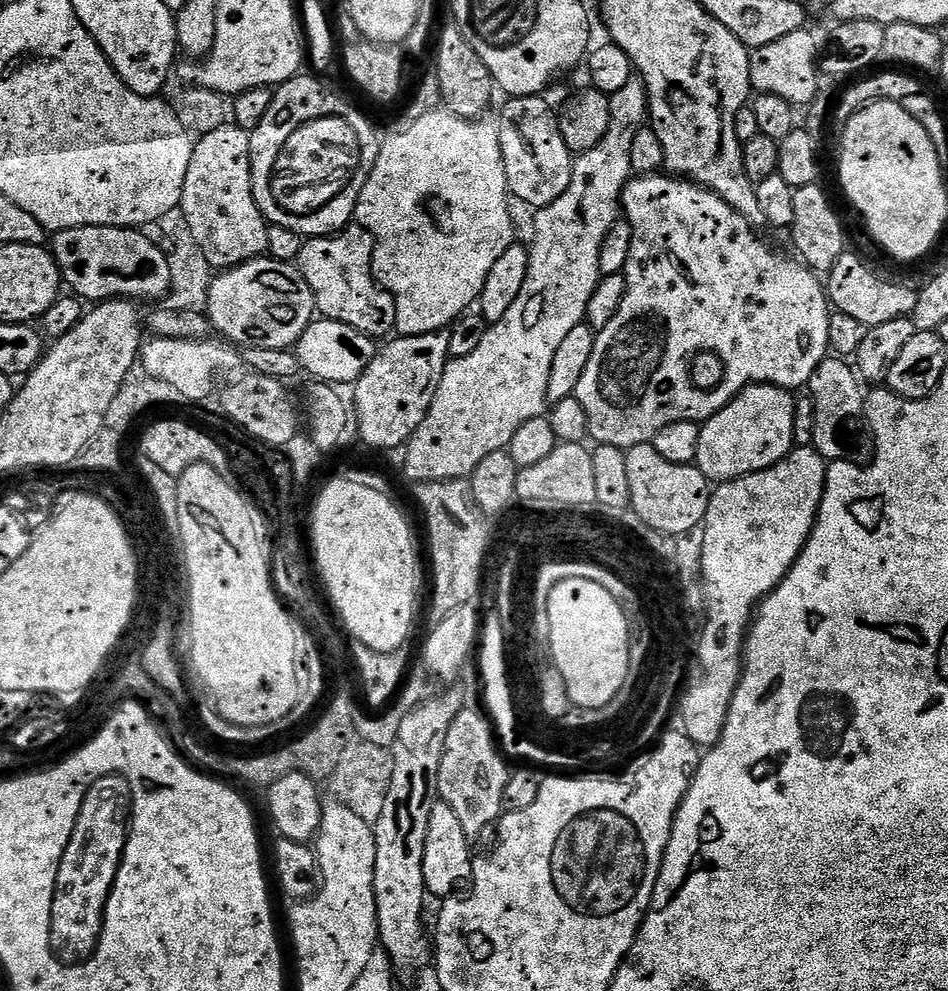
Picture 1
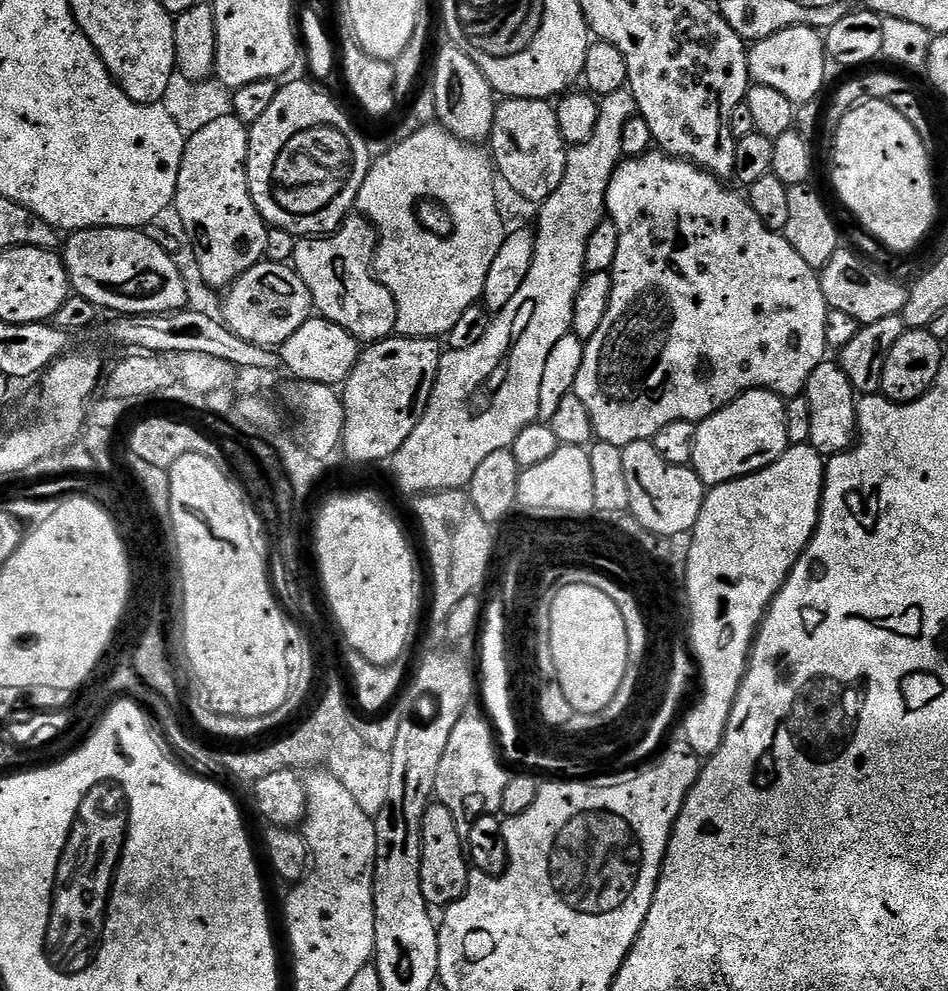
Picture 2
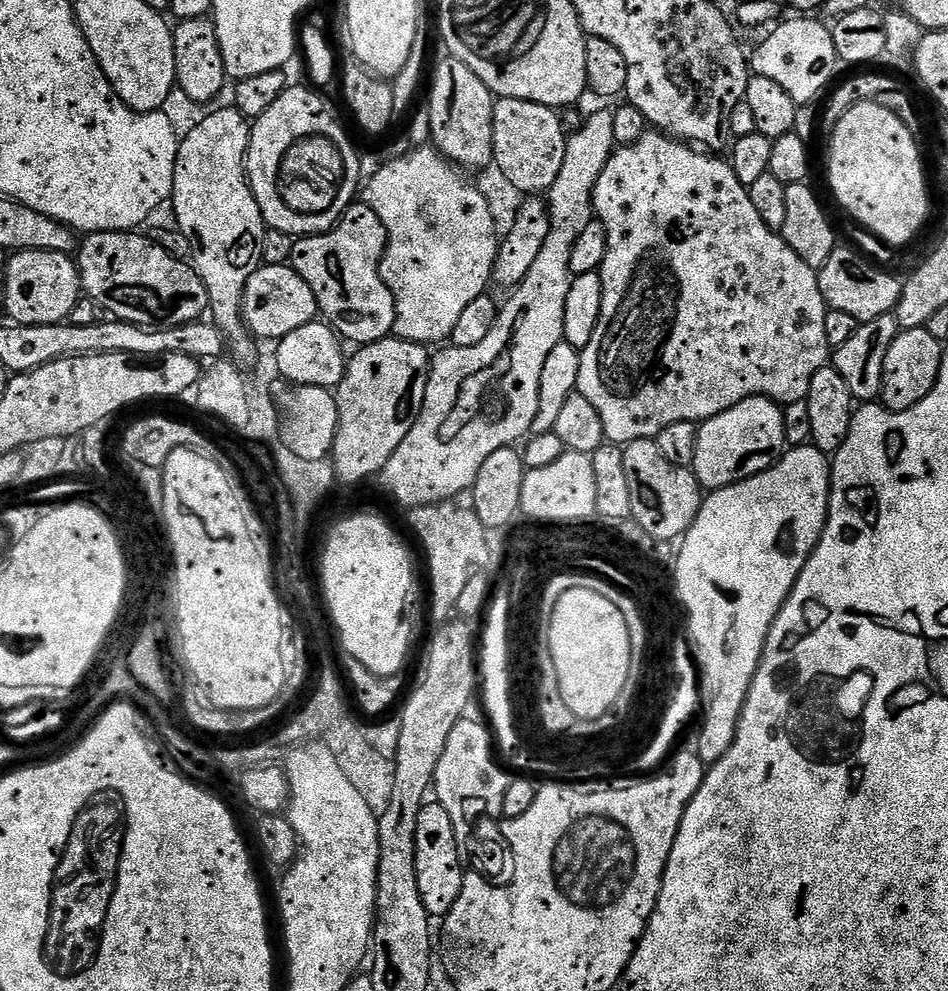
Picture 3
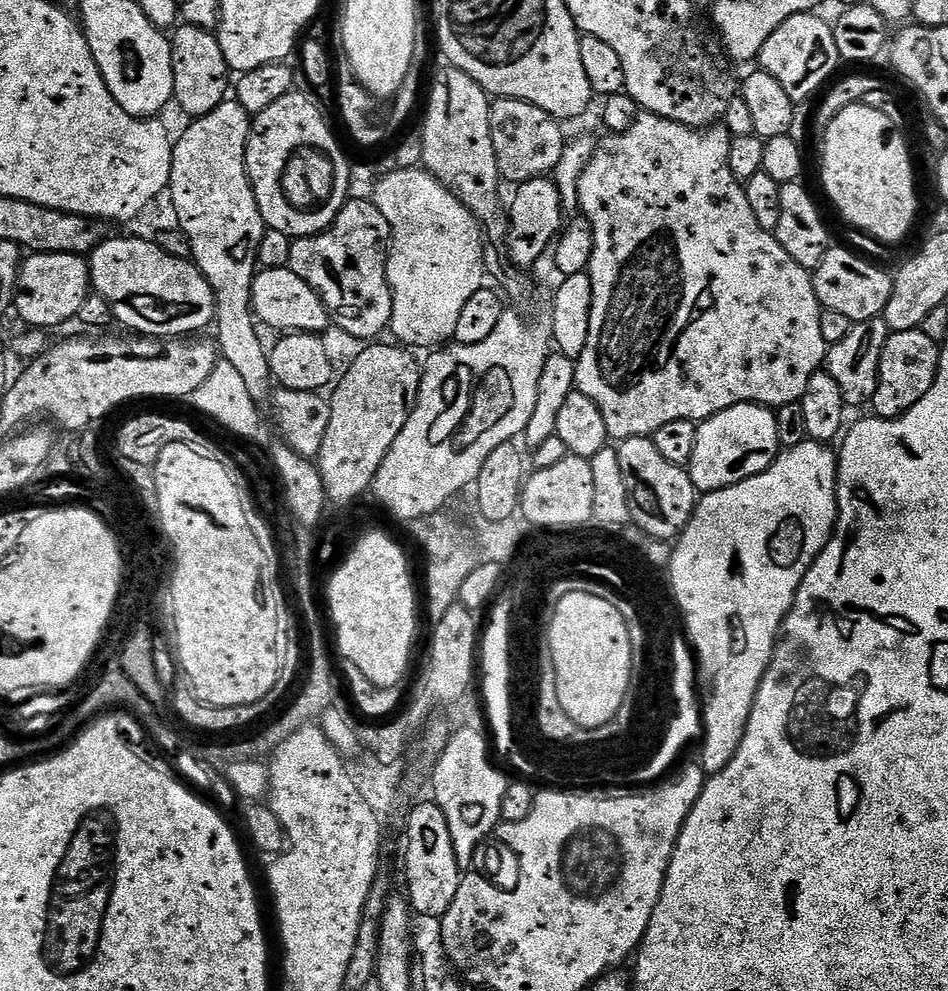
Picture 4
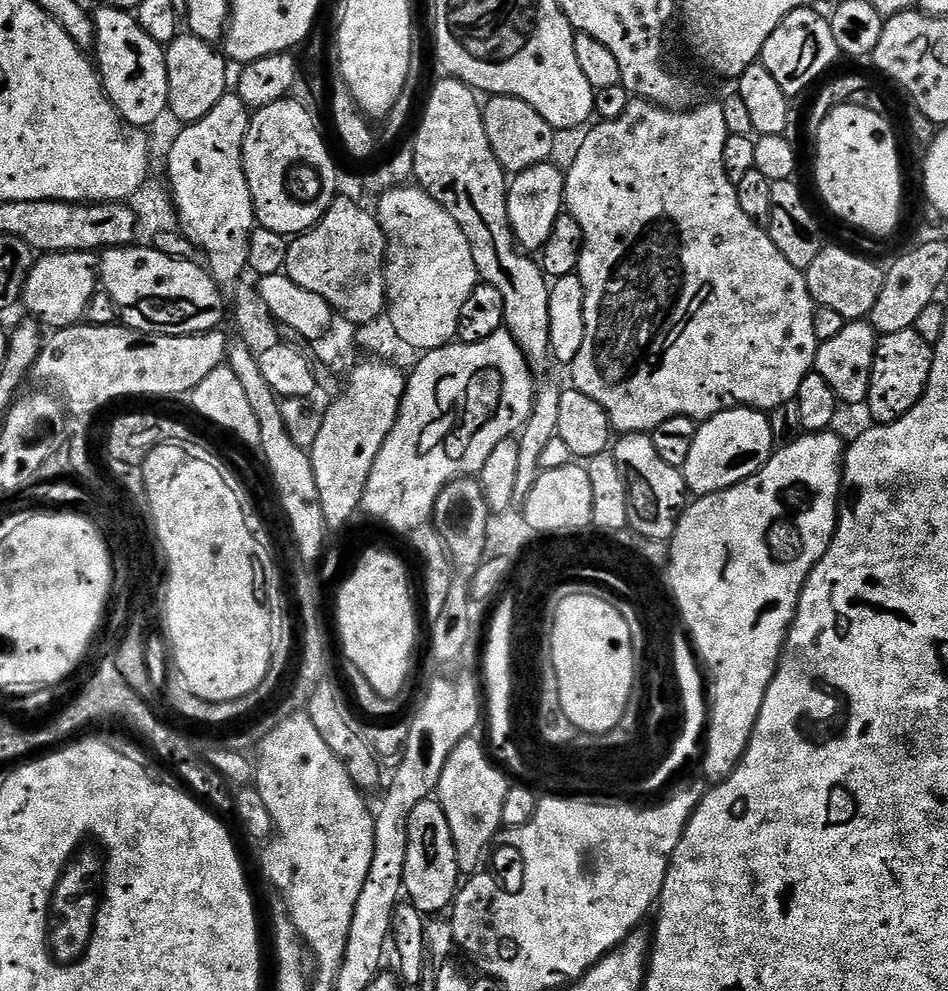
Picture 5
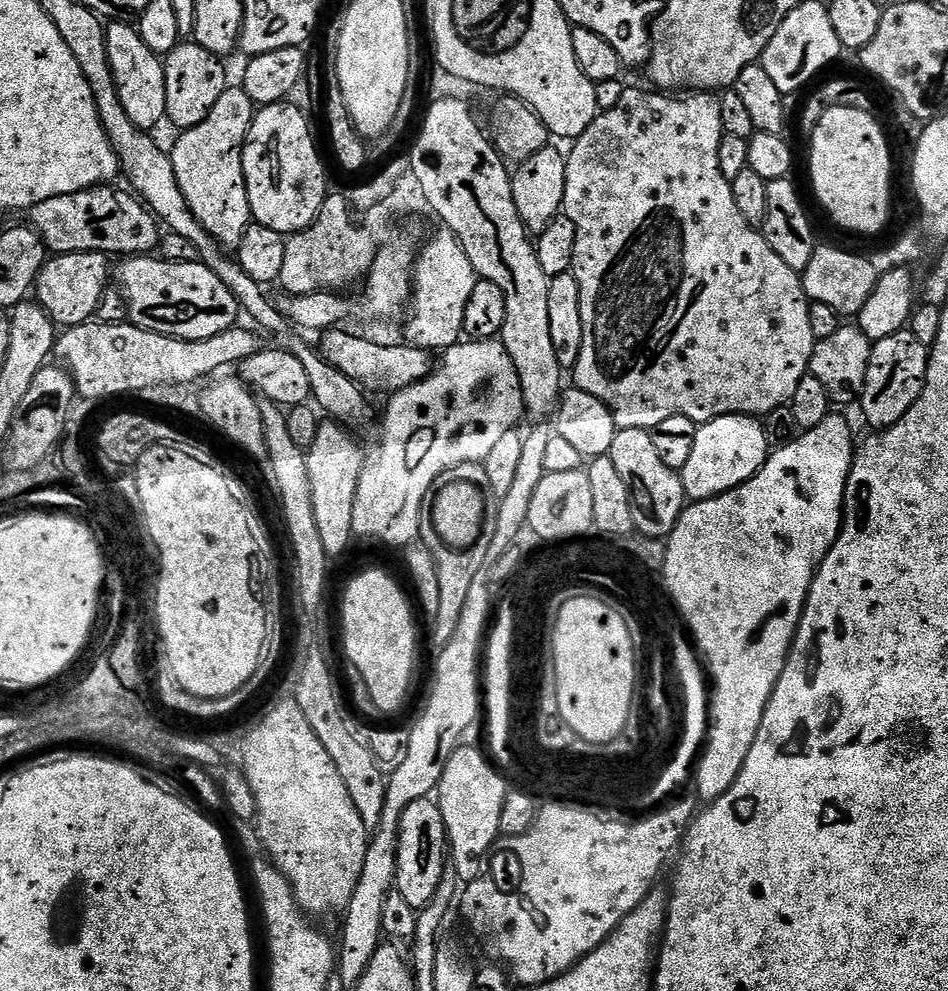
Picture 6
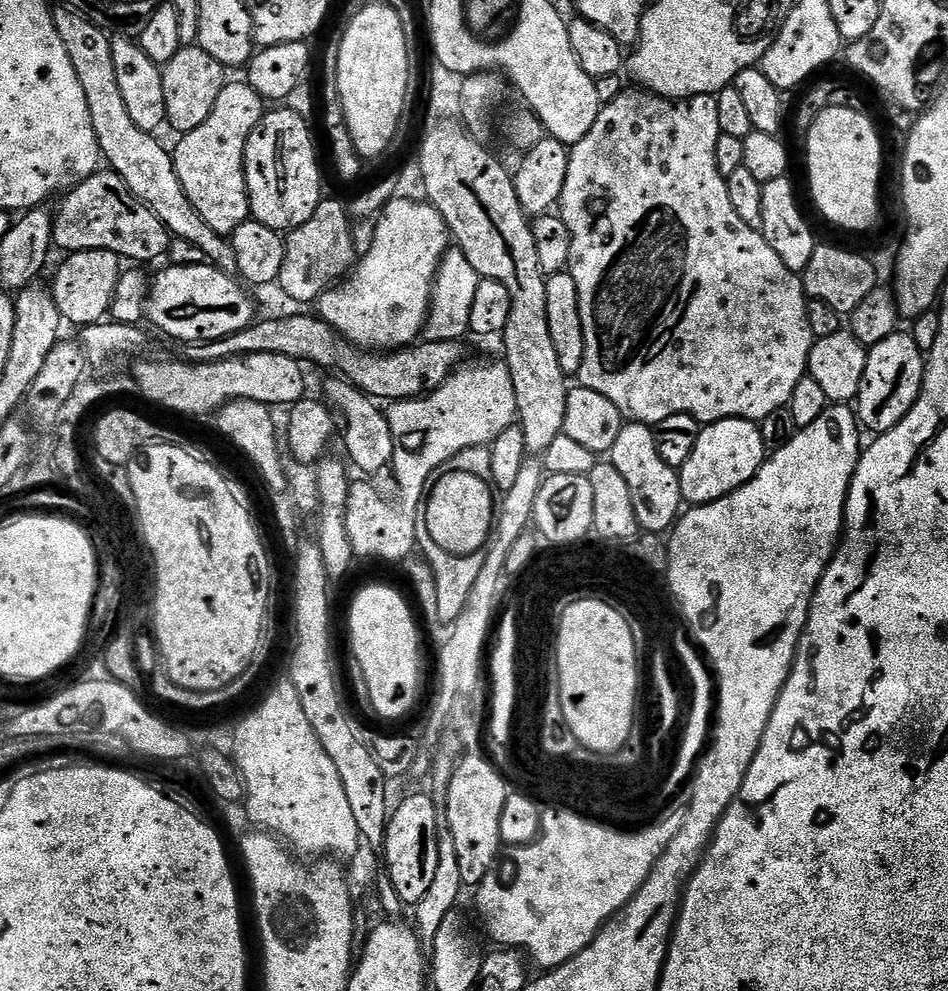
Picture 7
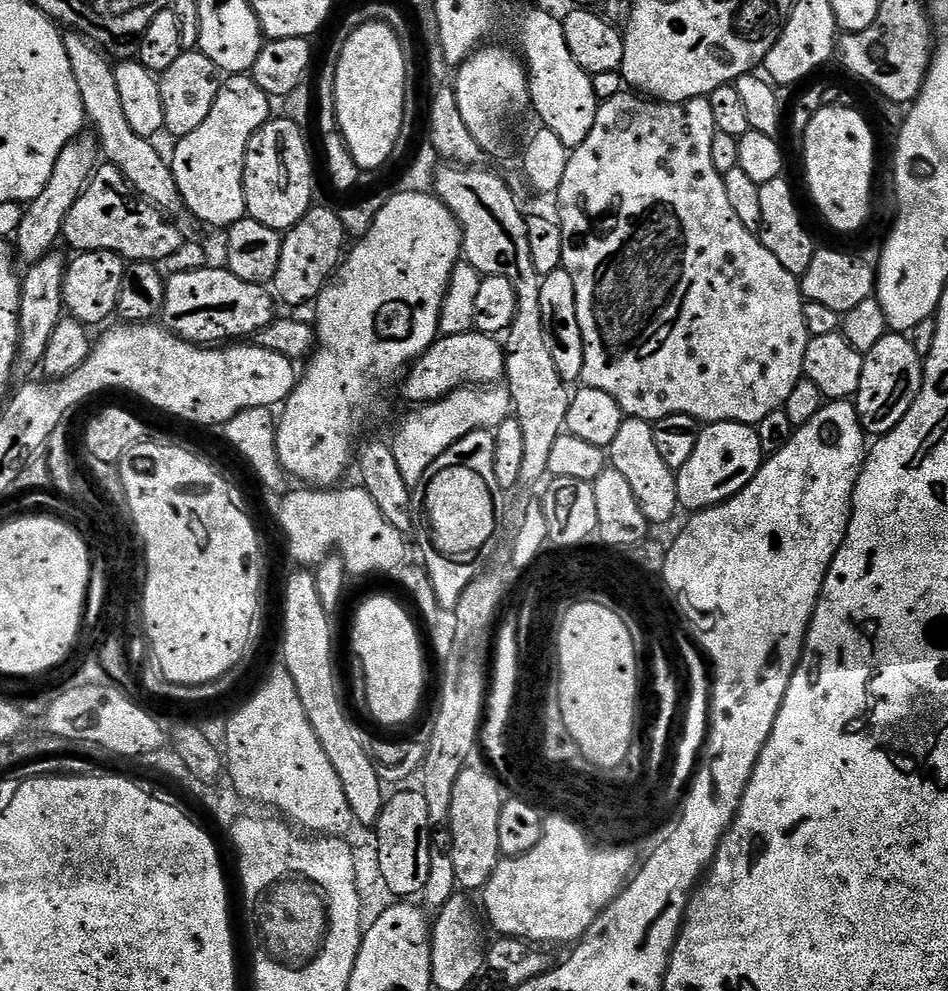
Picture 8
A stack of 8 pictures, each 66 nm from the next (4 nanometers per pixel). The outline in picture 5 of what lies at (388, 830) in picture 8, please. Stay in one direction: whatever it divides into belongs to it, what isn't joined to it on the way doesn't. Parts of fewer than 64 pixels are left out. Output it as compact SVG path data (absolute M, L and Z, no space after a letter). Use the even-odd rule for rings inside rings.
M429 798L418 802L409 820L409 846L406 851L403 885L407 903L414 905L423 914L447 913L461 884L462 873L458 866L454 838L450 834L450 822L446 822L446 814L439 799Z

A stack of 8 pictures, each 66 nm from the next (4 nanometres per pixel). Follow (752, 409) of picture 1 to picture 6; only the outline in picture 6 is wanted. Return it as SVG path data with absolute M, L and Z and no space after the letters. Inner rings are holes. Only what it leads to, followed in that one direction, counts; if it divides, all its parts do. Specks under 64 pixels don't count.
M723 416L710 421L709 424L701 424L696 430L694 450L690 454L690 459L679 472L685 497L689 501L695 502L709 500L720 496L723 492L729 492L731 488L736 488L739 484L744 484L749 480L766 463L769 455L770 449L766 442L764 425L759 419L751 416Z

